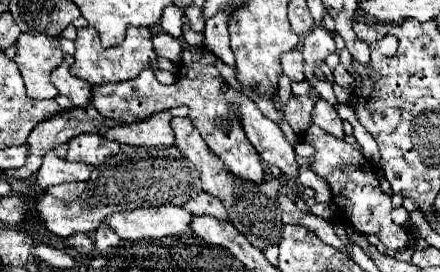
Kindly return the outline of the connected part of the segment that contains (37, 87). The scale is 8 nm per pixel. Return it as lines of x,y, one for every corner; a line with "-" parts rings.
24,33
24,45
16,51
16,65
32,99
56,99
58,89
50,83
50,73
64,59
60,39
50,35

